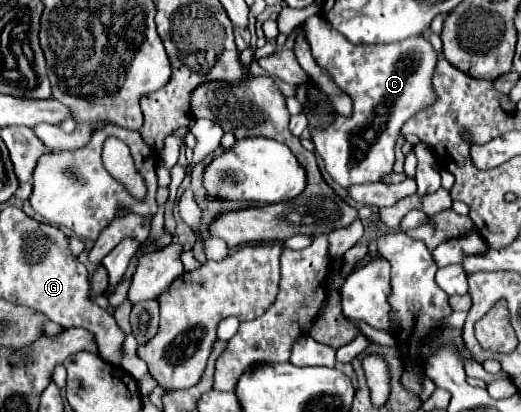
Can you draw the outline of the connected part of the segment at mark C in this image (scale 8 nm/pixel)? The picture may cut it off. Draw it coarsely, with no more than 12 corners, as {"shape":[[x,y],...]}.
{"shape":[[321,16],[303,30],[353,98],[311,134],[343,188],[393,172],[401,126],[435,98],[425,36],[351,46]]}

